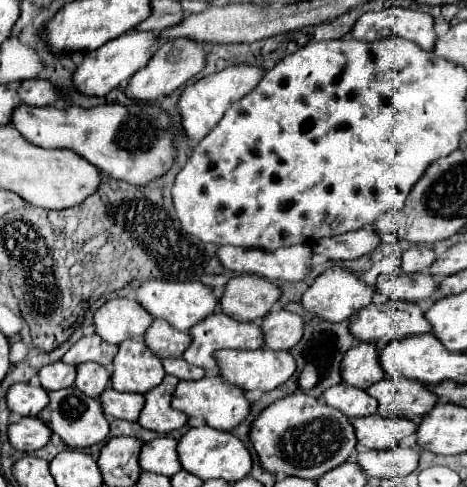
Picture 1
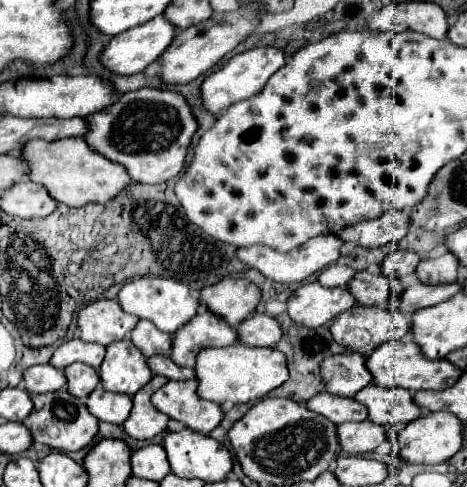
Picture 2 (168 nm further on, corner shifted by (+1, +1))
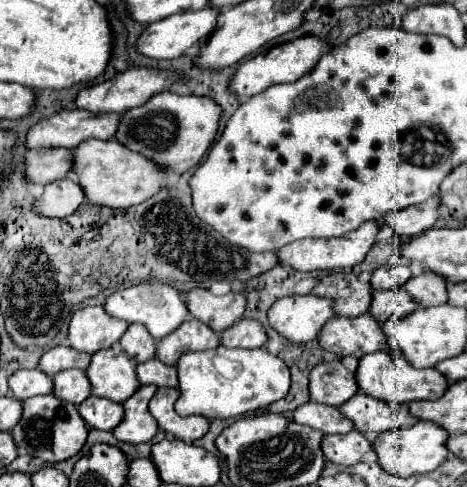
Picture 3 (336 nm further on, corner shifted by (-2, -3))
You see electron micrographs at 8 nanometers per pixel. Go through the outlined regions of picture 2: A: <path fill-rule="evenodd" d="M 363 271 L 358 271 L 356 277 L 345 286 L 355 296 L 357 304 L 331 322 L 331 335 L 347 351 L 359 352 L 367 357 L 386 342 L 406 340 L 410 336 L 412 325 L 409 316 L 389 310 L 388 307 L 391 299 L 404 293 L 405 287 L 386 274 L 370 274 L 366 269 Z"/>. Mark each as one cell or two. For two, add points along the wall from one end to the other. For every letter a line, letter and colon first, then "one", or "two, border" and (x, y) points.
A: two, border (357, 304), (378, 305), (381, 308), (387, 306)

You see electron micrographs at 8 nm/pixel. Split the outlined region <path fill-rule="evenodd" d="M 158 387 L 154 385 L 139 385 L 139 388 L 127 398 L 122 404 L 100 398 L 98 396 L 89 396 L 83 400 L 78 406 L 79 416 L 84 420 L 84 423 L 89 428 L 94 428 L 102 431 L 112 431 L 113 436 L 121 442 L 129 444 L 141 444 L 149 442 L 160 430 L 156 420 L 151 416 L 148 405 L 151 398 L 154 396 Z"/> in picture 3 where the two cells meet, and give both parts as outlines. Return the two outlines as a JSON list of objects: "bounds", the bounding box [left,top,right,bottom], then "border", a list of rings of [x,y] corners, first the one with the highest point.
[{"bounds":[112,385,160,444],"border":[[[139,385],[134,394],[122,403],[123,420],[112,431],[118,441],[129,444],[149,442],[160,430],[148,409],[156,390],[158,387],[154,385]]]},{"bounds":[78,395,124,431],"border":[[[93,395],[81,402],[78,411],[87,427],[102,431],[113,431],[124,416],[122,404]]]}]

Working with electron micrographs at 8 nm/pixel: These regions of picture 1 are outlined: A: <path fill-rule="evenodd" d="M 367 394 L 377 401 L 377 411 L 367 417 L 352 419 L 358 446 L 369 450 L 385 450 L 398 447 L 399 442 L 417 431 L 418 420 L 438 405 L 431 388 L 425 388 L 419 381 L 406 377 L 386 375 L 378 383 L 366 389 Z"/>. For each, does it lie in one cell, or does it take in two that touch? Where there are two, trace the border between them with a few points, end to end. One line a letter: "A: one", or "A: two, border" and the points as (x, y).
A: two, border (375, 412), (382, 416), (402, 416), (416, 423)

